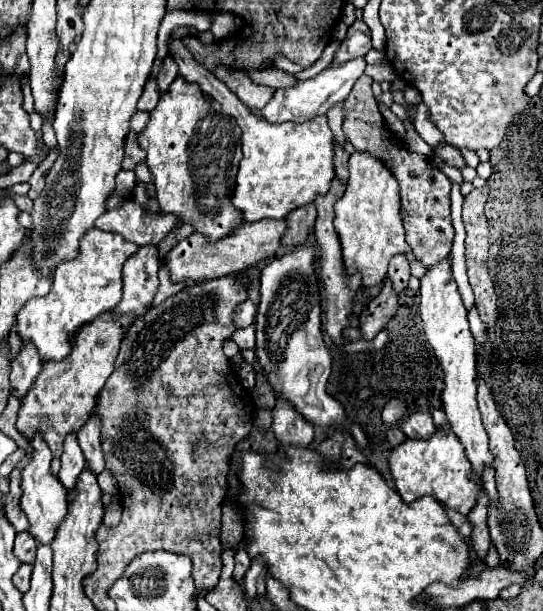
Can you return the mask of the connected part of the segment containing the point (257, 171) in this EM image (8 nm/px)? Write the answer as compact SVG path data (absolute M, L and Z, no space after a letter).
M172 41L172 57L178 63L178 73L188 81L188 83L196 83L200 85L200 89L208 95L212 95L220 105L222 105L222 113L234 117L238 121L240 129L242 129L242 161L240 161L240 169L238 169L238 177L236 177L236 189L234 189L234 197L232 203L244 213L244 221L262 221L266 217L272 215L288 215L290 211L304 207L308 203L312 203L318 195L328 193L332 179L334 179L334 135L326 123L326 117L314 117L312 121L304 121L304 123L270 123L260 115L254 115L220 79L216 79L208 69L204 69L204 65L196 63L192 53L182 45L182 41Z

